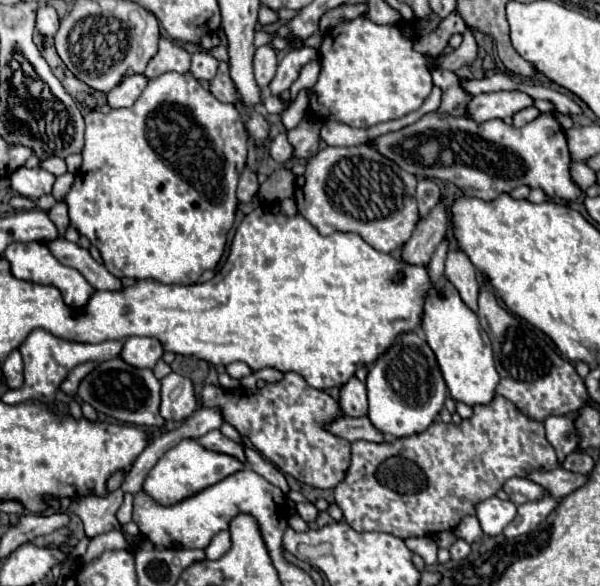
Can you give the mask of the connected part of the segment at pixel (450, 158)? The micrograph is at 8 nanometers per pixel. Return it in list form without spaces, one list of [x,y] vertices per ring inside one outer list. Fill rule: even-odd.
[[[436,69],[432,79],[444,91],[440,109],[424,115],[414,125],[380,135],[370,143],[376,151],[416,177],[452,181],[466,197],[478,197],[482,201],[494,201],[498,195],[510,193],[520,185],[542,189],[548,199],[556,201],[574,201],[582,195],[570,177],[572,159],[566,133],[552,113],[540,113],[530,125],[520,129],[506,125],[502,119],[476,123],[464,117],[470,95],[462,91],[460,77],[454,71]]]

